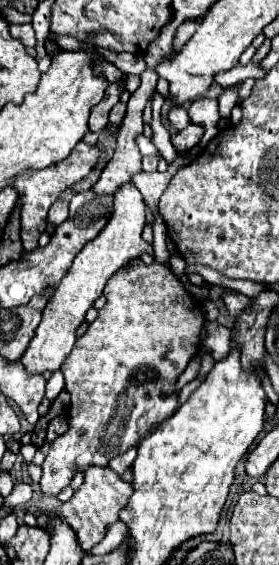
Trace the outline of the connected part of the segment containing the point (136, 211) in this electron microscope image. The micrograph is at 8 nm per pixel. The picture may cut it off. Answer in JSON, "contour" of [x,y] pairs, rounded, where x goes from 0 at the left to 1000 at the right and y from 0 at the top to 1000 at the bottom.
{"contour":[[[480,322],[437,326],[409,340],[409,372],[394,379],[387,396],[373,407],[323,425],[265,457],[251,478],[194,513],[186,531],[165,538],[151,552],[151,570],[143,581],[129,581],[115,605],[100,609],[93,623],[79,627],[72,641],[86,644],[100,662],[158,662],[158,658],[201,658],[215,655],[222,641],[237,630],[258,623],[265,605],[272,605],[272,581],[301,570],[308,549],[337,538],[337,531],[366,520],[380,499],[437,478],[473,457],[502,450],[530,448],[552,455],[541,432],[523,432],[509,425],[509,404],[523,393],[523,361],[487,333]]]}

